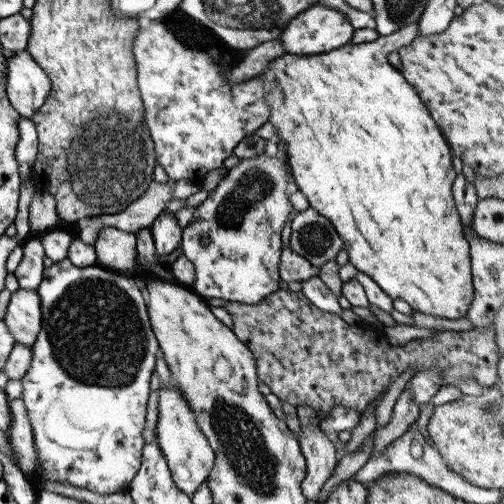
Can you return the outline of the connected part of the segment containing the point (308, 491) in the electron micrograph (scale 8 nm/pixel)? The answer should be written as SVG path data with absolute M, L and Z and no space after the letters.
M301 425L301 430L295 437L307 466L301 489L306 500L316 500L324 481L334 472L338 446L320 427Z

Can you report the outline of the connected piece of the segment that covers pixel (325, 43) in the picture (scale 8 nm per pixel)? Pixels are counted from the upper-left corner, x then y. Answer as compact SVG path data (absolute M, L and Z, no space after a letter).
M312 6L306 12L298 14L290 24L284 28L280 42L290 54L320 54L320 52L330 52L351 42L354 28L346 15L338 9L329 6Z

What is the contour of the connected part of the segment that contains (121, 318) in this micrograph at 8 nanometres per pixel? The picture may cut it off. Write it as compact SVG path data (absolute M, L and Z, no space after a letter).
M67 258L56 261L44 269L42 282L37 293L41 300L42 326L36 342L31 346L33 357L30 368L21 378L23 384L22 400L27 408L27 415L33 428L33 441L40 460L39 477L48 482L72 484L75 487L86 488L101 495L128 492L129 482L136 476L140 468L142 449L145 446L142 432L146 428L146 407L150 396L150 376L156 364L156 352L160 351L157 338L152 330L147 311L146 297L139 279L124 272L117 272L100 264L80 268Z

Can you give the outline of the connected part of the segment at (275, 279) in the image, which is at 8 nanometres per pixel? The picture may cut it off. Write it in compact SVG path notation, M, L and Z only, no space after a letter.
M265 153L254 158L240 159L220 184L208 193L208 198L192 209L193 219L183 228L181 249L183 256L186 256L195 268L195 281L190 288L201 298L206 301L222 298L230 302L253 305L279 289L279 262L283 250L280 232L290 220L293 210L288 198L290 177L286 169L284 160L270 158Z

